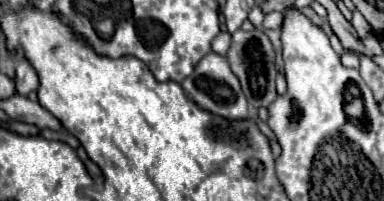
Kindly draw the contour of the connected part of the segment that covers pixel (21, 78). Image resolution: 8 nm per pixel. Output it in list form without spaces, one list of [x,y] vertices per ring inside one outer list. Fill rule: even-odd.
[[[16,61],[16,89],[20,95],[28,95],[40,87],[38,73],[30,65],[30,61]]]

